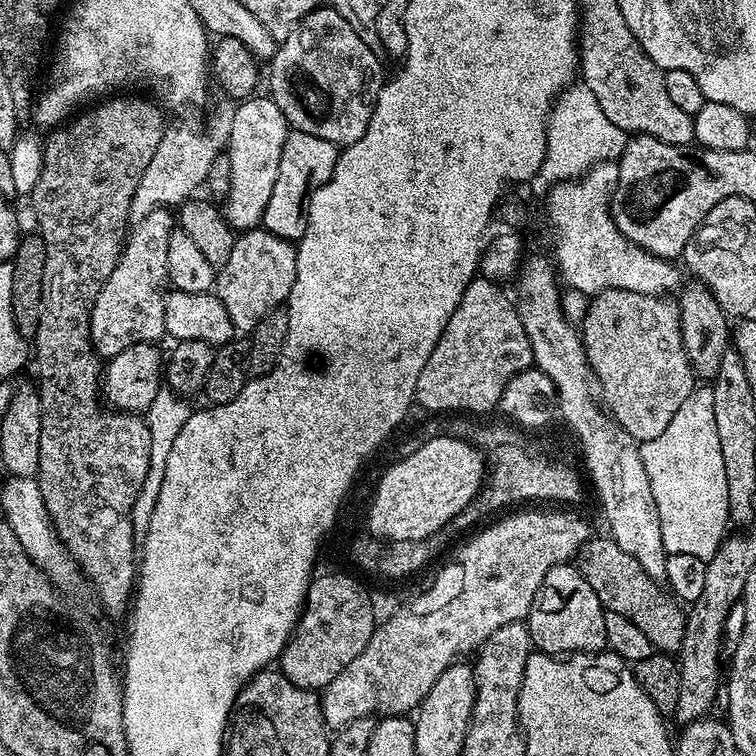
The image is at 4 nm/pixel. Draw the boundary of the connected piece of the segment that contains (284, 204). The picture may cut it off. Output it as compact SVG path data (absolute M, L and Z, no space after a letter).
M295 130L289 131L282 146L282 162L278 162L278 178L274 182L273 192L270 193L270 202L266 202L263 227L278 238L299 242L306 234L308 207L312 195L325 184L330 174L334 174L337 155L337 145L326 142L326 138Z

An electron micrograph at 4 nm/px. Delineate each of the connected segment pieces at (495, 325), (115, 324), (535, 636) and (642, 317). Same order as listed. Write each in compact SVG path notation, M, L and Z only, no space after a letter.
M477 278L466 286L462 294L462 302L458 302L458 310L450 314L450 322L446 322L446 330L442 338L438 338L438 346L430 354L426 366L422 366L422 374L418 374L415 403L421 404L428 414L475 414L495 409L502 398L502 390L506 390L506 382L514 378L522 370L533 367L530 338L522 326L522 318L516 310L513 297L503 292L501 285L495 280Z
M155 208L146 214L144 220L137 221L127 233L120 260L92 307L90 334L97 356L111 358L122 354L122 350L132 345L157 343L161 337L165 337L164 297L169 287L166 254L173 231L173 213L166 208Z
M571 563L556 564L546 578L542 578L542 586L538 586L538 594L534 594L534 602L526 617L535 651L557 658L574 652L601 651L608 643L605 611L598 602L598 594L590 590L590 582L586 582L579 567Z
M608 288L605 292L595 293L594 299L589 303L587 312L584 313L582 321L582 339L584 341L584 354L588 359L588 365L592 368L592 374L595 383L598 385L598 396L602 401L603 407L625 428L636 441L647 442L658 438L666 426L670 426L670 418L678 414L678 406L690 398L690 394L696 391L698 387L698 377L693 372L688 355L682 342L682 330L680 329L680 310L675 303L672 304L668 298L651 296L650 294L634 294L630 290L618 290L617 288Z

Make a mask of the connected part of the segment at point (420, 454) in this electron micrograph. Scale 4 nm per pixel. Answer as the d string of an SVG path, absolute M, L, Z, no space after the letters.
M434 437L420 449L400 459L404 460L386 469L384 477L377 482L372 505L368 508L367 531L376 538L385 536L389 542L427 541L439 528L447 529L452 519L476 496L486 480L486 460L481 450L454 437Z

